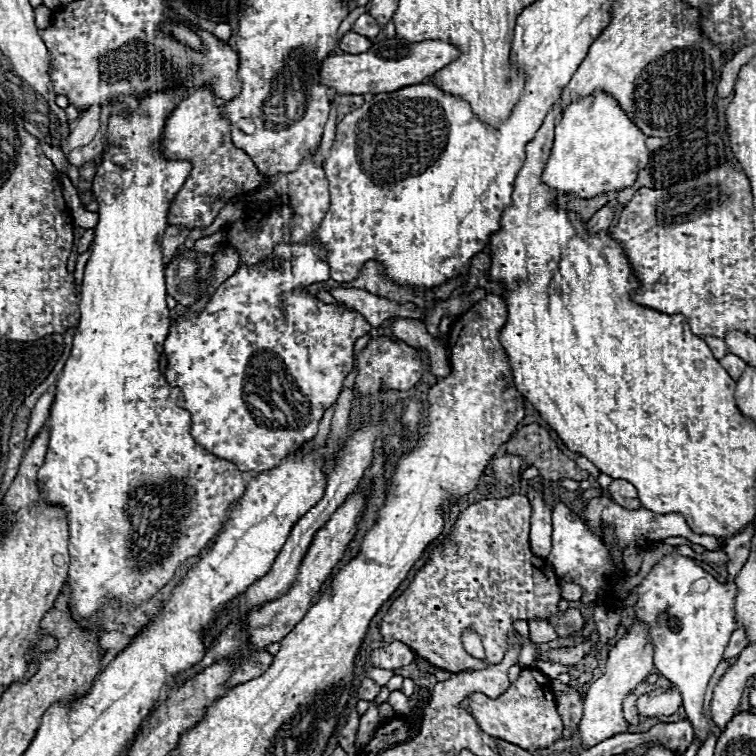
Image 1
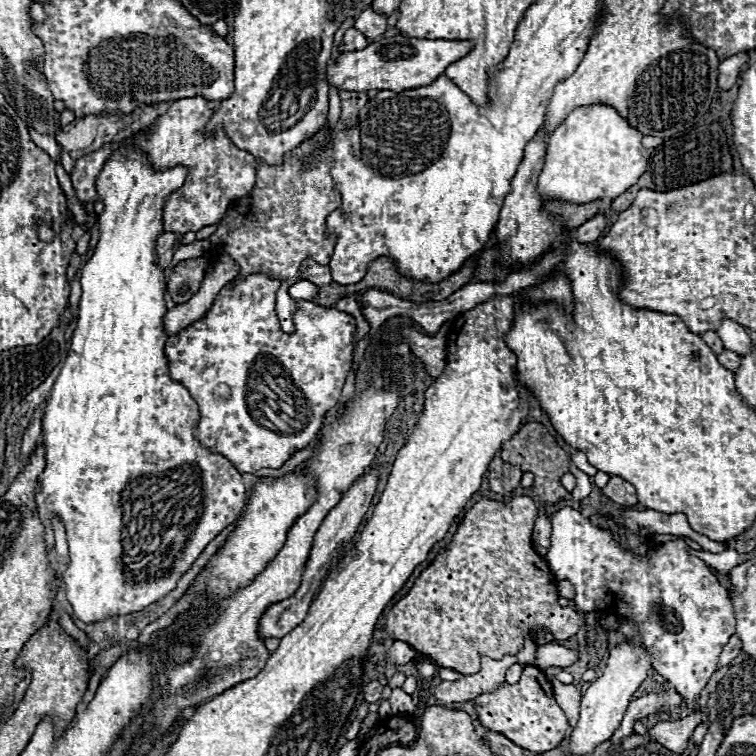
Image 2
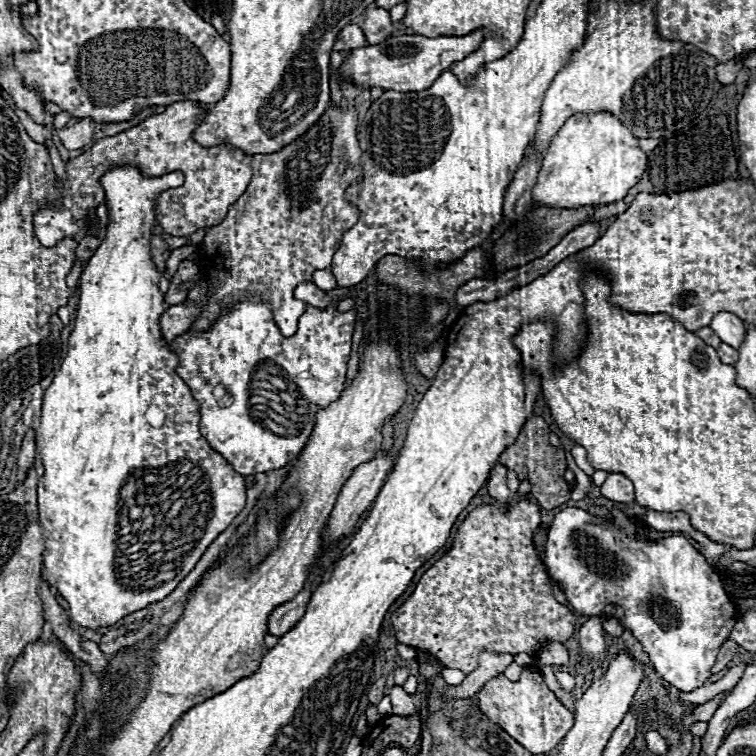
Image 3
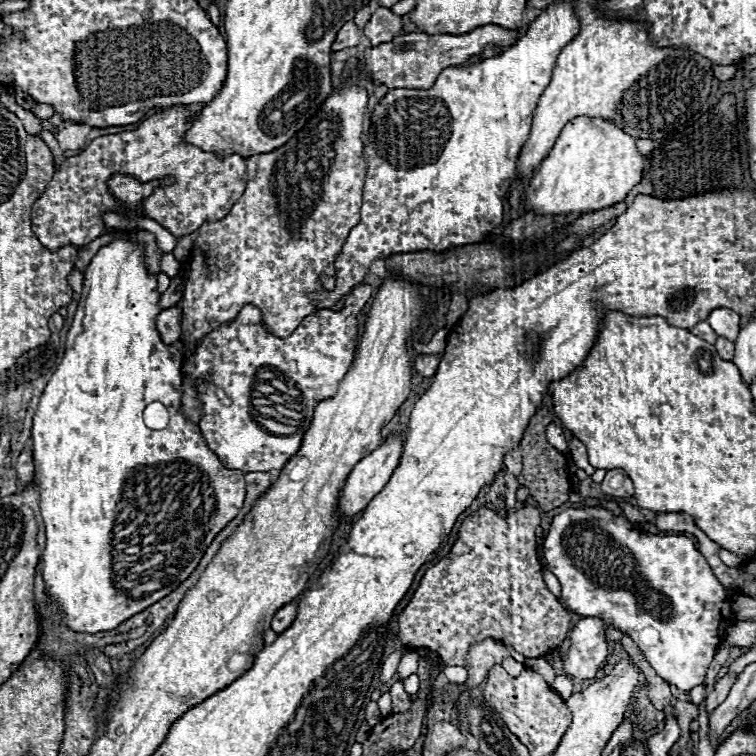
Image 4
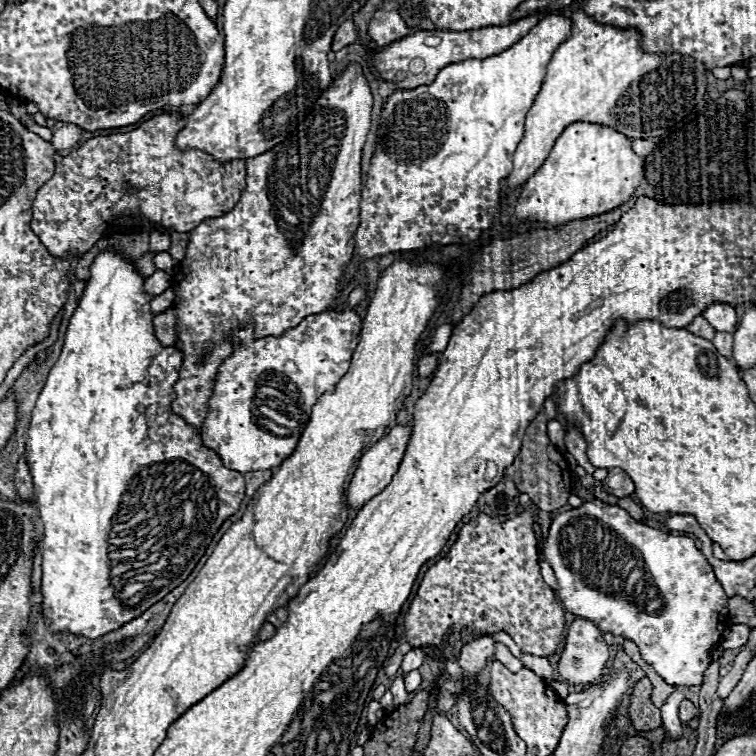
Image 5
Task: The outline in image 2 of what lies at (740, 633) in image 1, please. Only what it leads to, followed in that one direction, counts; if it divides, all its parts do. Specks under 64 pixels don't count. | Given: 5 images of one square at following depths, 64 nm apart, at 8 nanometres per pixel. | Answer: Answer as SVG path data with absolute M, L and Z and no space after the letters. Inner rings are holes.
M734 634L734 636L730 638L730 642L724 646L722 654L720 654L720 664L730 664L740 652L742 652L742 640Z

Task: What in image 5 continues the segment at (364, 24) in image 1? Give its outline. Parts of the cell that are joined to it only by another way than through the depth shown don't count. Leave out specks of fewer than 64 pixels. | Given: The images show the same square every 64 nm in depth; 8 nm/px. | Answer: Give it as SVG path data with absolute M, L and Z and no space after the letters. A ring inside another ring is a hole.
M380 8L372 16L372 22L368 26L368 34L376 46L386 46L386 44L392 44L392 42L408 36L410 30L406 28L402 16L396 10Z

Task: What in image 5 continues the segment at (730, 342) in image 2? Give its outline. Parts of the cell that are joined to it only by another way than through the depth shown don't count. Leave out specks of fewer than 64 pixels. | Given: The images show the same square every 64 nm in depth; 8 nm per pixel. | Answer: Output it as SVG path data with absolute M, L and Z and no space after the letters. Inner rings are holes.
M712 304L704 310L706 320L718 330L718 332L734 332L736 330L736 322L738 322L738 314L736 310L732 310L732 306L728 304Z

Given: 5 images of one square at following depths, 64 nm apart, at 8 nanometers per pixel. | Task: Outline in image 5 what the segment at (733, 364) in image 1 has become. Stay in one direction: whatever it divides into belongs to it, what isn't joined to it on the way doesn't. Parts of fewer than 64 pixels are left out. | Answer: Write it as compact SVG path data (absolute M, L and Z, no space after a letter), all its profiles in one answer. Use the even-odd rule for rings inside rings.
M716 332L716 336L714 336L714 346L716 346L716 350L722 354L722 356L726 356L726 358L732 358L732 334L728 334L728 332Z

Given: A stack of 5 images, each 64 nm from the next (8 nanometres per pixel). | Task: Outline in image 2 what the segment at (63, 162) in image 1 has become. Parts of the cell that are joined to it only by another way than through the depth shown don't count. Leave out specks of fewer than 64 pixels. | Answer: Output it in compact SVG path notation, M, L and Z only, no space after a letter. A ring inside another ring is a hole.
M30 128L30 136L36 142L36 146L40 146L54 162L60 162L60 146L56 144L56 140L52 136L42 136L42 134L34 132L32 128Z

